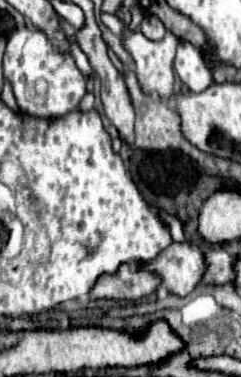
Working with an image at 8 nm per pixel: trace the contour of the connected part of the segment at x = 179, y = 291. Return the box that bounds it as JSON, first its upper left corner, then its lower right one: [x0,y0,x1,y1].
[145,243,207,295]

